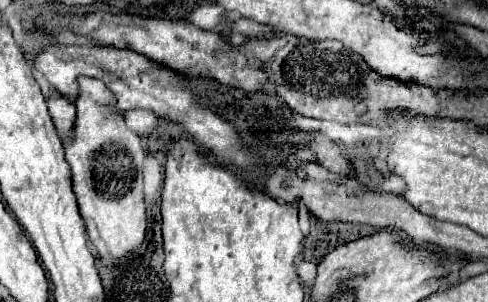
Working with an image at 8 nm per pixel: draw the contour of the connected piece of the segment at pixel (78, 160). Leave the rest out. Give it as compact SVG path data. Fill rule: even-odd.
M80 77L80 95L76 97L76 127L72 141L66 145L66 161L72 171L74 195L80 215L86 223L90 241L104 265L116 265L126 259L146 233L146 207L142 193L144 149L140 137L130 131L116 113L114 97L104 83Z

